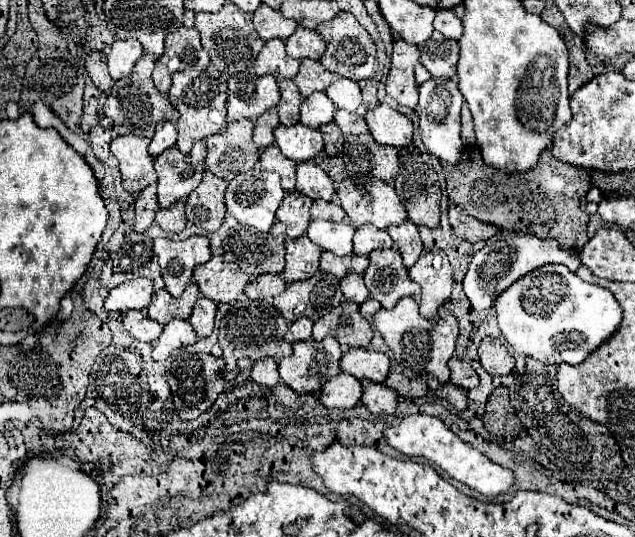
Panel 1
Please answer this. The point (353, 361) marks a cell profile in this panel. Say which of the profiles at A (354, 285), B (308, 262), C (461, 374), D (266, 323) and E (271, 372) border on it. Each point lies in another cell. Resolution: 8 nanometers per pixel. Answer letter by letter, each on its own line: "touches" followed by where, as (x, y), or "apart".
A: apart
B: apart
C: apart
D: apart
E: apart

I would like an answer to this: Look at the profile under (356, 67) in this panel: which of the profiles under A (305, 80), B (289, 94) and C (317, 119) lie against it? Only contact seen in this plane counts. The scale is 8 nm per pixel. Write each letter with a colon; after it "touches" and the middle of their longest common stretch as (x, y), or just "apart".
A: touches (328, 69)
B: apart
C: apart

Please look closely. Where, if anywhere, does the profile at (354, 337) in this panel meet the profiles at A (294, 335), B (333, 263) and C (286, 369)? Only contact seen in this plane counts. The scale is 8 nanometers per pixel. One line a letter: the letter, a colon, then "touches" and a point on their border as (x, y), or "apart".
A: touches (311, 329)
B: apart
C: touches (327, 337)

